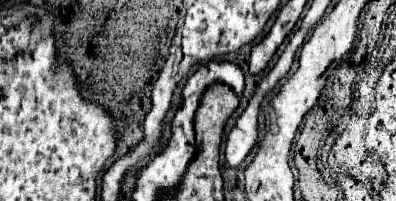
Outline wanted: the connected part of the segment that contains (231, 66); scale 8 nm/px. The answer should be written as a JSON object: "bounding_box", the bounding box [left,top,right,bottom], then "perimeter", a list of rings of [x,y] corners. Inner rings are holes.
{"bounding_box":[203,61,243,95],"perimeter":[[[211,61],[207,63],[207,77],[203,79],[203,85],[211,85],[215,81],[227,83],[237,95],[243,93],[243,71],[239,65],[231,61]]]}

